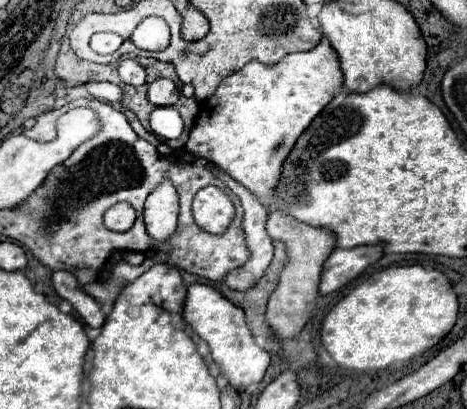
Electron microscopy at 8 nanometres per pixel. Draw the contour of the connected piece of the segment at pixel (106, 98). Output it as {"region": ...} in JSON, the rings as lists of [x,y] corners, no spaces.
{"region":[[[89,82],[85,84],[89,94],[101,102],[119,102],[123,98],[123,90],[119,84],[111,84],[111,82]]]}

